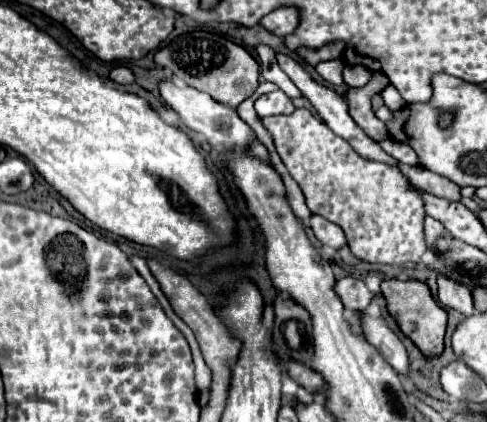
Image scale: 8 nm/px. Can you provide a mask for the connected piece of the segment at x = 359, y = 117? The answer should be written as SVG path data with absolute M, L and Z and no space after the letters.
M374 72L372 80L366 86L362 86L362 88L348 88L346 90L346 102L348 102L350 116L376 142L378 140L386 140L388 132L384 128L384 122L376 118L376 114L372 110L371 100L374 94L382 92L388 84L390 84L390 80L386 80L384 74Z

